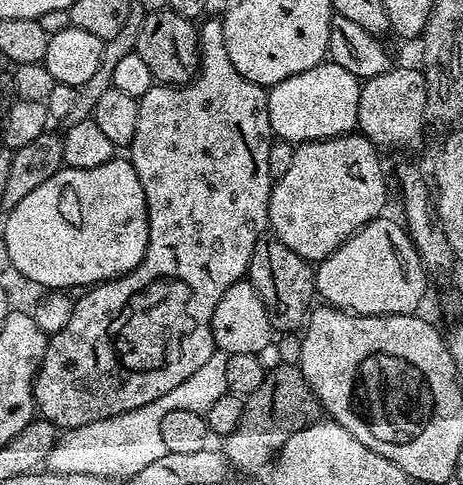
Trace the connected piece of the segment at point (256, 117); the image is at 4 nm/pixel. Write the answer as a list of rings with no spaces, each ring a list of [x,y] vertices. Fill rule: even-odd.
[[[217,16],[208,18],[206,17],[200,23],[197,31],[200,65],[197,67],[196,77],[184,85],[154,84],[145,95],[137,99],[139,120],[135,124],[135,136],[129,141],[127,147],[127,158],[132,162],[139,176],[139,184],[143,184],[143,196],[149,213],[149,243],[143,260],[129,274],[86,289],[82,293],[85,295],[73,302],[73,311],[67,324],[64,324],[61,331],[48,339],[41,367],[37,369],[37,376],[33,380],[36,413],[44,421],[62,431],[74,430],[91,424],[95,420],[119,416],[143,404],[151,404],[159,400],[159,396],[177,390],[179,384],[187,380],[187,376],[199,372],[199,368],[203,368],[203,364],[207,364],[207,360],[211,360],[215,352],[211,332],[211,316],[215,316],[215,304],[223,300],[223,292],[227,292],[227,288],[231,288],[236,282],[246,277],[251,252],[255,252],[255,244],[269,230],[269,197],[275,181],[269,175],[267,168],[267,160],[271,156],[271,144],[275,141],[269,119],[269,96],[266,87],[248,82],[237,71],[235,64],[231,64],[231,56],[227,56],[227,40],[223,36],[221,18]]]

